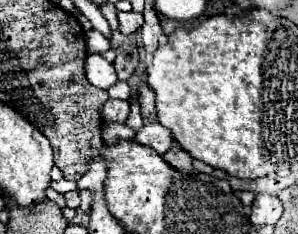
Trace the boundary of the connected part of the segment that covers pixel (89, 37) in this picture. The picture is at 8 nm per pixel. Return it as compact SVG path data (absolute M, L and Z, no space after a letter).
M88 30L86 32L86 42L88 42L88 52L90 54L104 54L110 48L110 40L106 40L96 30Z

